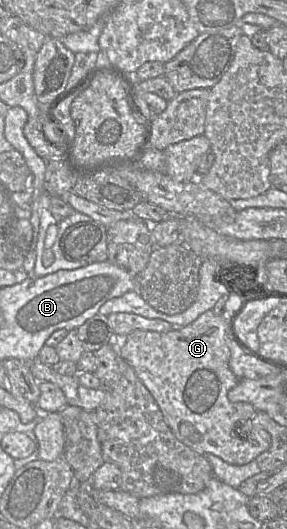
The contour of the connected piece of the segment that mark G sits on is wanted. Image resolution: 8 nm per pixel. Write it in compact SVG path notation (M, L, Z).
M213 310L204 312L185 327L166 333L134 330L126 337L121 337L117 350L154 397L174 436L189 448L201 454L214 454L229 464L245 465L271 446L271 435L261 425L252 425L243 437L238 434L237 427L242 423L252 422L251 418L257 410L248 402L233 403L228 399L228 392L238 384L239 379L229 366L230 348L226 321L215 315Z

